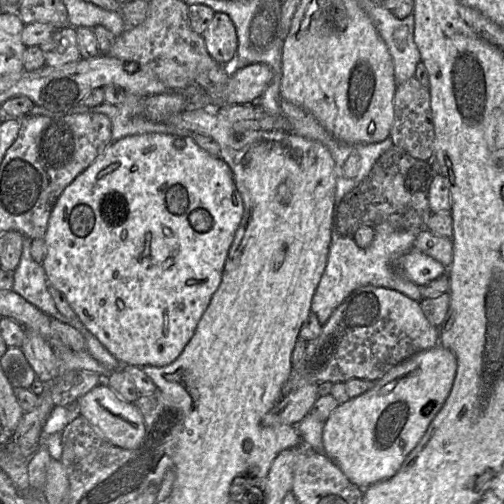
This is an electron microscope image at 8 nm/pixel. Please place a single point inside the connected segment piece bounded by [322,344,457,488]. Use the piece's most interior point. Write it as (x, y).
(368, 437)

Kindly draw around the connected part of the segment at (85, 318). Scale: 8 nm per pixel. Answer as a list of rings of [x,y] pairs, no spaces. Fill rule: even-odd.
[[[164,133],[126,136],[106,150],[66,187],[54,206],[44,236],[46,256],[42,262],[49,285],[63,293],[80,319],[101,344],[122,364],[163,367],[176,360],[193,337],[197,325],[218,289],[230,246],[244,213],[242,198],[231,169],[219,156],[201,149],[191,137]]]

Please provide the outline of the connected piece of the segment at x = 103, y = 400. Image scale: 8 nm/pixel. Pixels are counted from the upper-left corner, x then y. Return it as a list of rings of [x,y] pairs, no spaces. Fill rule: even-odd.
[[[101,383],[77,401],[80,415],[113,445],[130,450],[139,447],[146,434],[144,418],[134,403],[121,398],[109,385]]]

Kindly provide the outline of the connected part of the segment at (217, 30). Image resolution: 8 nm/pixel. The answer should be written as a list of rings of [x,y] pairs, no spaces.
[[[216,12],[202,36],[207,51],[219,64],[227,64],[235,57],[238,49],[237,32],[226,13]]]

